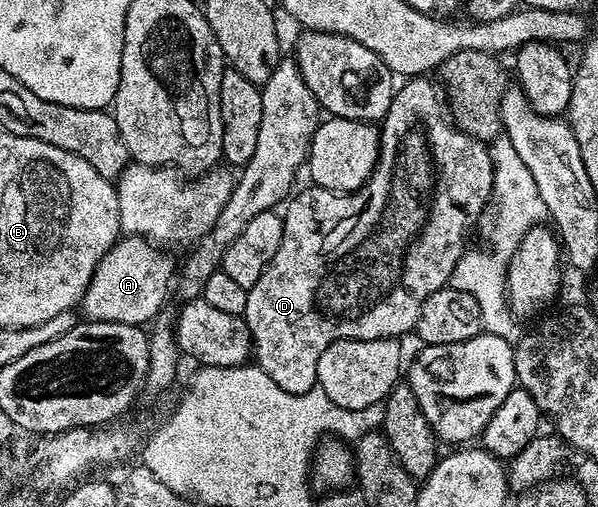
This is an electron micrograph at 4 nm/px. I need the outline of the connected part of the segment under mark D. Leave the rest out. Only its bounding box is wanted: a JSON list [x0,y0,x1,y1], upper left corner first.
[241,76,495,394]

